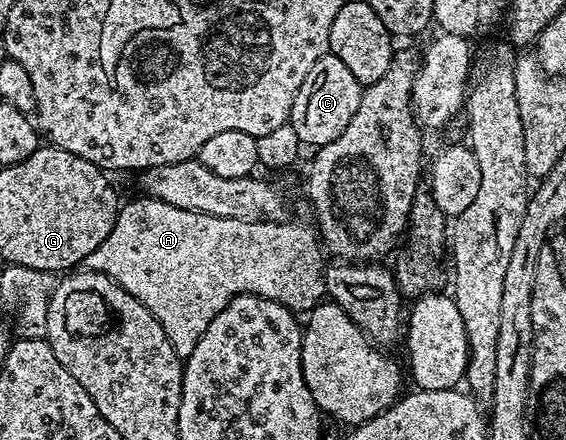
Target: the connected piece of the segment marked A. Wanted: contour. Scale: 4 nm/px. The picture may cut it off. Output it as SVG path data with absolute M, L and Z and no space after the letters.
M142 198L120 206L113 229L109 229L109 237L105 237L105 241L89 253L85 267L89 271L105 273L137 297L137 301L141 301L141 305L157 317L161 329L165 329L169 345L173 345L181 357L191 355L193 349L197 349L197 341L201 333L209 329L209 321L213 321L213 317L217 317L217 313L221 313L233 297L260 295L284 303L296 313L312 311L324 298L325 255L316 236L312 232L311 236L305 228L284 221L250 223L247 220L213 217L189 209L177 209L160 199Z

